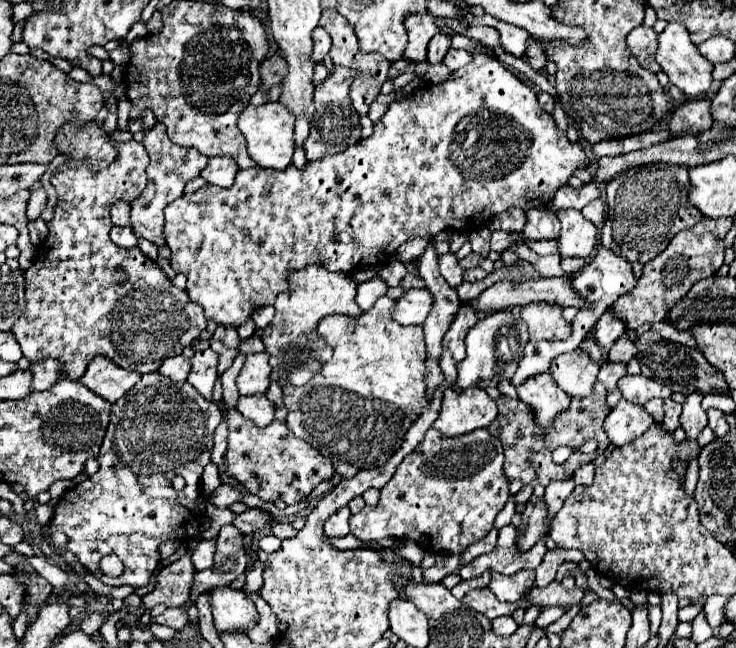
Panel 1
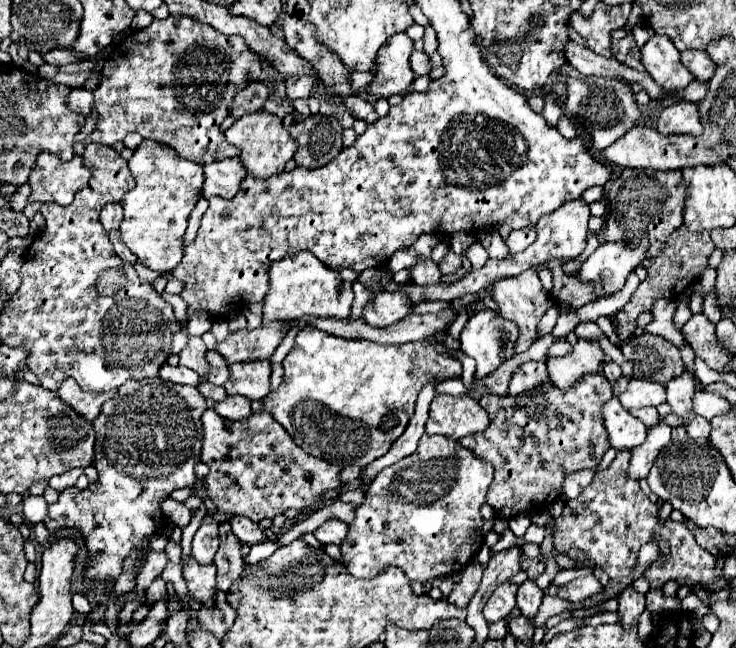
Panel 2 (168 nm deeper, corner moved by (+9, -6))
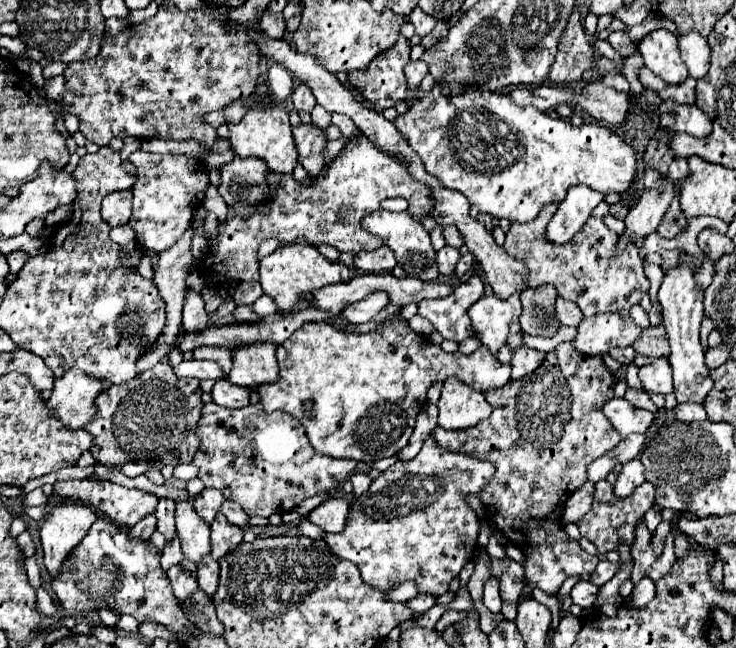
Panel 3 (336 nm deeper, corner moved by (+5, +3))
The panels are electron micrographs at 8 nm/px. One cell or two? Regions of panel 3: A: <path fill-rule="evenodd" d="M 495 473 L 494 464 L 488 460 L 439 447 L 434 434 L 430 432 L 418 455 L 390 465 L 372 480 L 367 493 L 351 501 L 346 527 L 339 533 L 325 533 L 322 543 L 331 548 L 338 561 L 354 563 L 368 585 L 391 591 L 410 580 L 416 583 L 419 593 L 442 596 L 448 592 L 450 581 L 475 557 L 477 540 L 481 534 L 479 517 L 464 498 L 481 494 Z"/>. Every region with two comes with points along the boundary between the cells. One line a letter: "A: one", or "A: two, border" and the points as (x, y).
A: one

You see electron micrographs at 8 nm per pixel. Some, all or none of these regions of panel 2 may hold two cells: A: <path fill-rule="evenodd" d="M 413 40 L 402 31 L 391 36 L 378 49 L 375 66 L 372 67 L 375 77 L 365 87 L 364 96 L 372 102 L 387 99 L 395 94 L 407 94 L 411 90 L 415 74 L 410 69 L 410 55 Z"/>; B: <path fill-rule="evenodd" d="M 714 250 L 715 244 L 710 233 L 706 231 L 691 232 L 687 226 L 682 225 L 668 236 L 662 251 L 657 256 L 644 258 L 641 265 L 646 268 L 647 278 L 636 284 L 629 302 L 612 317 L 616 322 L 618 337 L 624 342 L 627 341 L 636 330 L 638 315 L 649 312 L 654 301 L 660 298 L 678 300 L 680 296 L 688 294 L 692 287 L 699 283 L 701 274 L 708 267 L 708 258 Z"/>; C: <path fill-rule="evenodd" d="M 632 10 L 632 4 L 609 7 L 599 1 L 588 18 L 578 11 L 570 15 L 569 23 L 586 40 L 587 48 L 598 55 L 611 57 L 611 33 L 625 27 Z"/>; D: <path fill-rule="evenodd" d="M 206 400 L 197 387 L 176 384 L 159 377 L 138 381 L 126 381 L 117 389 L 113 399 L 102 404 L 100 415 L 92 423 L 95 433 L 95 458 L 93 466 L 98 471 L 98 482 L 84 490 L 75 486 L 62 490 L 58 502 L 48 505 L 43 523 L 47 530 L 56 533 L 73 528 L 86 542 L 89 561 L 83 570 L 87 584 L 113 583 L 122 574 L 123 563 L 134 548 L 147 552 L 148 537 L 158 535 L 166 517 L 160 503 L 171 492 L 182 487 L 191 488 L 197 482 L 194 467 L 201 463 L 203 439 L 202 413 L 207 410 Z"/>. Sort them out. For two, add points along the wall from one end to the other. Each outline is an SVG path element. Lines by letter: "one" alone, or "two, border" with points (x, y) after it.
A: one
B: one
C: one
D: one

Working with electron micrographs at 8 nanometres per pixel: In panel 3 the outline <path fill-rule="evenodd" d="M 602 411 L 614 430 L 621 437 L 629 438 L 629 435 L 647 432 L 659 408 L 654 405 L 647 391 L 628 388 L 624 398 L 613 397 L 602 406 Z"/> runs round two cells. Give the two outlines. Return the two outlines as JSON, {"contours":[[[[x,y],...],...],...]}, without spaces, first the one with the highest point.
{"contours":[[[[628,388],[624,398],[638,409],[650,411],[655,414],[659,411],[659,408],[650,399],[648,392],[642,390],[642,388]]],[[[621,397],[610,399],[602,406],[602,411],[623,438],[647,432],[656,417],[655,413],[638,409]]]]}

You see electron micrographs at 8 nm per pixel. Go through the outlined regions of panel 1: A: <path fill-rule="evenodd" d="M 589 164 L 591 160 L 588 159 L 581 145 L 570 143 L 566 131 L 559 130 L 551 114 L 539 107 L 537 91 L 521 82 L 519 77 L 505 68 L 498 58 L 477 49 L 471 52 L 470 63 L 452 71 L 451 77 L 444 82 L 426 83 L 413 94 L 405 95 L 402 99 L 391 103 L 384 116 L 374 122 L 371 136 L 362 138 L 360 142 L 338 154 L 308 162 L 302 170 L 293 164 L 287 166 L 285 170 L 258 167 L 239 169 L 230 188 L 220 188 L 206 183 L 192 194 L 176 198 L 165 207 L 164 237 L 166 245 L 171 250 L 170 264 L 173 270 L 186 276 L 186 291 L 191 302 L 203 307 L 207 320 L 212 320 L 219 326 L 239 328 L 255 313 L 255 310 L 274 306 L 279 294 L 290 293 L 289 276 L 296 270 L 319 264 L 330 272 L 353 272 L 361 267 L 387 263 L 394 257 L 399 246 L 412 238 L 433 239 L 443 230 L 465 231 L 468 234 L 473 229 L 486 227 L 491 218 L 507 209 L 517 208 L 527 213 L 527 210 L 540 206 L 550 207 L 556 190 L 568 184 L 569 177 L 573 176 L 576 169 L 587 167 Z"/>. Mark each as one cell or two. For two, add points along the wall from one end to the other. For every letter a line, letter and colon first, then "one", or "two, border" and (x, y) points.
A: one

